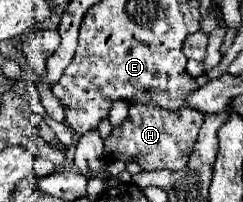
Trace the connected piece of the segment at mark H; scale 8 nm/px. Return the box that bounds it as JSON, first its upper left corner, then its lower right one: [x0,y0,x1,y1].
[104,104,204,170]

